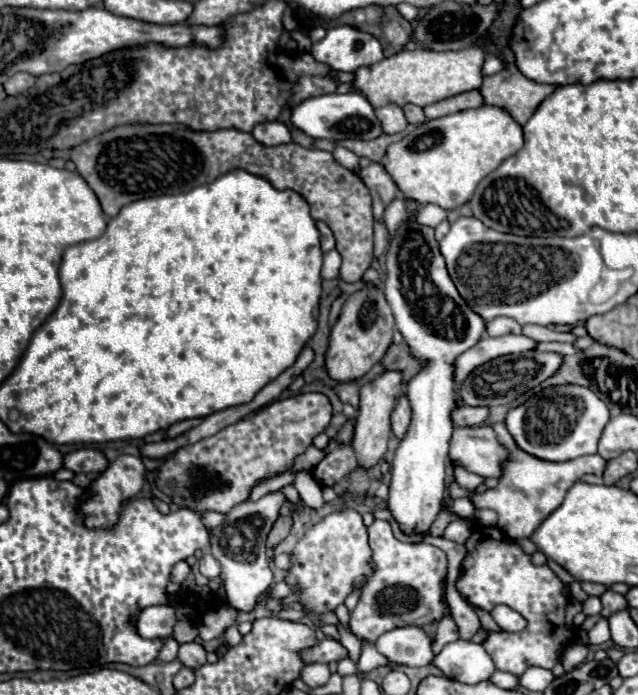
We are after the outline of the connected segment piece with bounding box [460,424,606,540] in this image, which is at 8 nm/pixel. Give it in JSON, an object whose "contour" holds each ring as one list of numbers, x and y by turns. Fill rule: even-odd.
{"contour":[[494,424,494,432,502,444,508,444,512,458,504,462,504,476,500,476,500,484,494,490,486,490,484,494,460,494,460,498,470,498,476,510,492,508,498,512,498,528,512,540,530,538,538,526,564,502,566,492,572,488,574,482,578,482,584,474,596,474,602,476,606,468,606,460,598,454,580,456,568,462,544,462,534,456,528,456,522,452,510,432,504,424]]}

